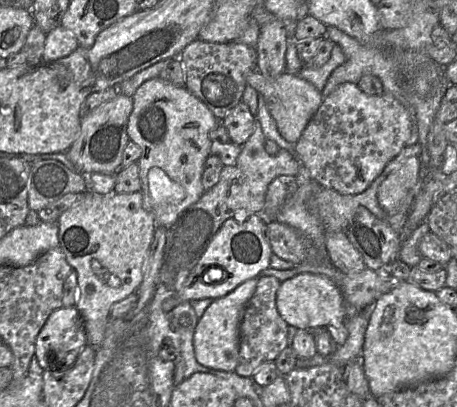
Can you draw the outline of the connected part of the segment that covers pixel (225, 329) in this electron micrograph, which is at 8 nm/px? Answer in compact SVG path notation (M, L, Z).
M257 278L249 279L227 295L214 299L198 320L193 338L198 363L215 370L226 372L235 370L239 358L240 322L247 304L256 290L257 280Z

